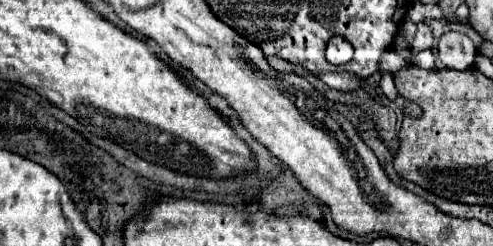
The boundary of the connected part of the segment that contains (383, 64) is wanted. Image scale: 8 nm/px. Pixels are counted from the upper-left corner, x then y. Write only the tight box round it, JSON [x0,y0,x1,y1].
[380,51,410,73]

